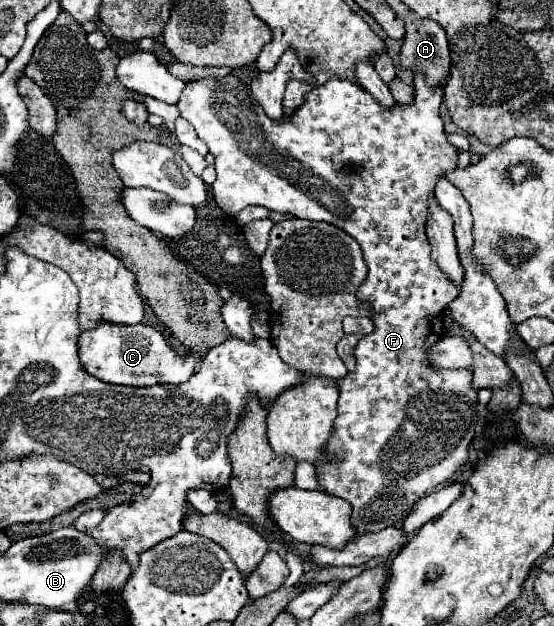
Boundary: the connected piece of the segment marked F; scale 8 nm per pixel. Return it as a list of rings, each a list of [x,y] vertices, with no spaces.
[[[415,73],[415,101],[411,105],[405,105],[405,107],[395,105],[393,109],[383,109],[365,89],[361,89],[359,85],[355,85],[347,79],[329,79],[325,85],[321,85],[315,91],[305,95],[305,103],[293,113],[293,119],[287,117],[281,123],[275,123],[273,119],[269,119],[263,113],[261,105],[255,101],[255,97],[251,95],[247,85],[243,85],[233,75],[225,75],[225,77],[207,77],[201,81],[187,83],[187,87],[181,93],[179,105],[177,105],[181,111],[181,117],[185,117],[195,127],[197,135],[207,143],[209,153],[213,153],[213,157],[215,157],[217,181],[213,183],[213,197],[215,197],[217,205],[227,215],[237,215],[247,205],[263,205],[269,211],[293,213],[295,217],[311,219],[311,221],[327,221],[327,223],[343,229],[345,233],[349,233],[353,239],[357,239],[357,243],[363,249],[363,257],[365,257],[365,263],[369,267],[369,273],[367,273],[367,279],[363,281],[363,285],[357,289],[357,301],[367,303],[373,309],[371,321],[375,323],[375,329],[373,329],[373,333],[365,335],[357,343],[357,349],[353,353],[357,359],[355,371],[351,371],[345,377],[335,381],[339,387],[339,415],[334,421],[333,435],[327,443],[327,453],[331,457],[335,457],[335,461],[319,463],[315,466],[317,468],[317,481],[321,483],[321,487],[329,495],[341,497],[353,505],[351,523],[355,525],[357,533],[381,531],[383,527],[399,525],[413,511],[415,503],[421,497],[431,493],[437,485],[449,481],[467,463],[469,445],[471,445],[473,435],[475,435],[475,421],[477,421],[477,413],[479,413],[479,403],[477,403],[477,391],[471,383],[471,371],[469,369],[435,371],[435,367],[427,367],[427,351],[433,347],[433,343],[437,343],[439,339],[445,337],[443,307],[447,307],[447,303],[451,303],[459,295],[459,289],[451,281],[447,281],[447,277],[441,273],[441,269],[429,257],[429,241],[427,241],[427,233],[425,233],[425,223],[429,217],[429,203],[431,203],[433,193],[435,193],[435,183],[457,167],[457,155],[459,155],[459,149],[455,149],[453,145],[447,143],[447,135],[443,131],[443,121],[439,117],[441,99],[443,99],[443,89],[441,87],[435,87],[435,89],[427,87],[421,73]]]

